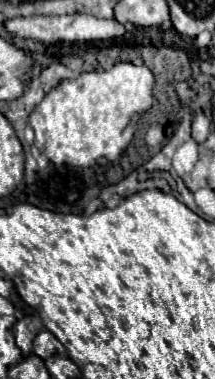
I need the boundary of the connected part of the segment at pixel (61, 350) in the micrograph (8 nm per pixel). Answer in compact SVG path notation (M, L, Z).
M41 331L35 341L33 341L33 353L41 359L49 359L53 355L67 355L65 347L59 343L59 339L49 333L49 331Z

